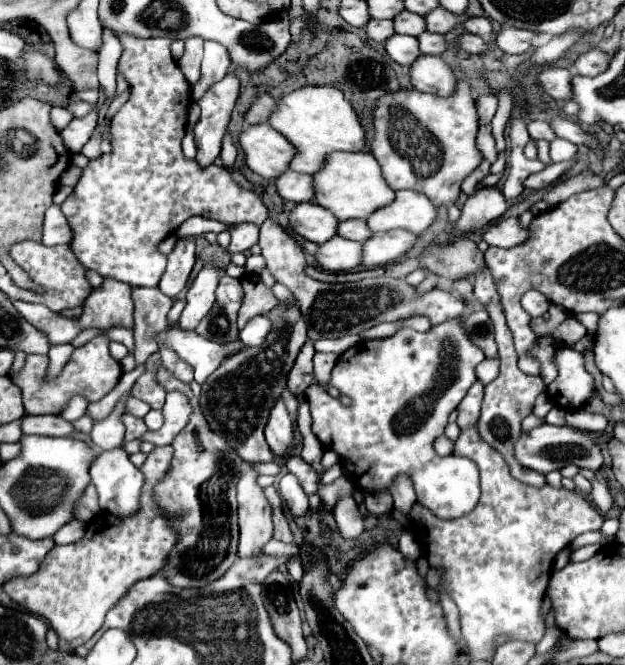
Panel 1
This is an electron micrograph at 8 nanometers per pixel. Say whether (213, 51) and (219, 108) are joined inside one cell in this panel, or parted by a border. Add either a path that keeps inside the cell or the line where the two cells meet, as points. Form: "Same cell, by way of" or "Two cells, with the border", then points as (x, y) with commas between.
Two cells, with the border (198, 103), (206, 93), (206, 90), (211, 88), (211, 85), (221, 81), (233, 69)

